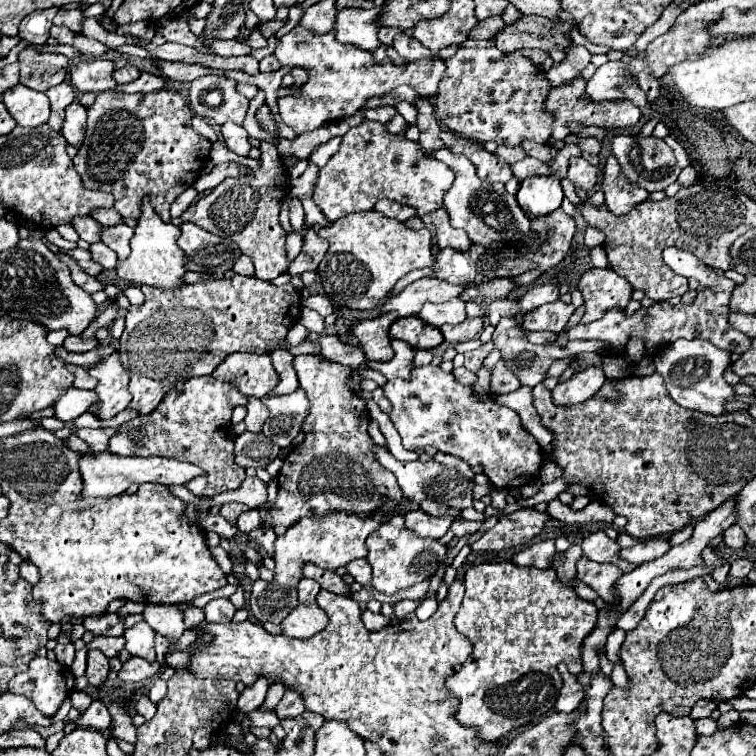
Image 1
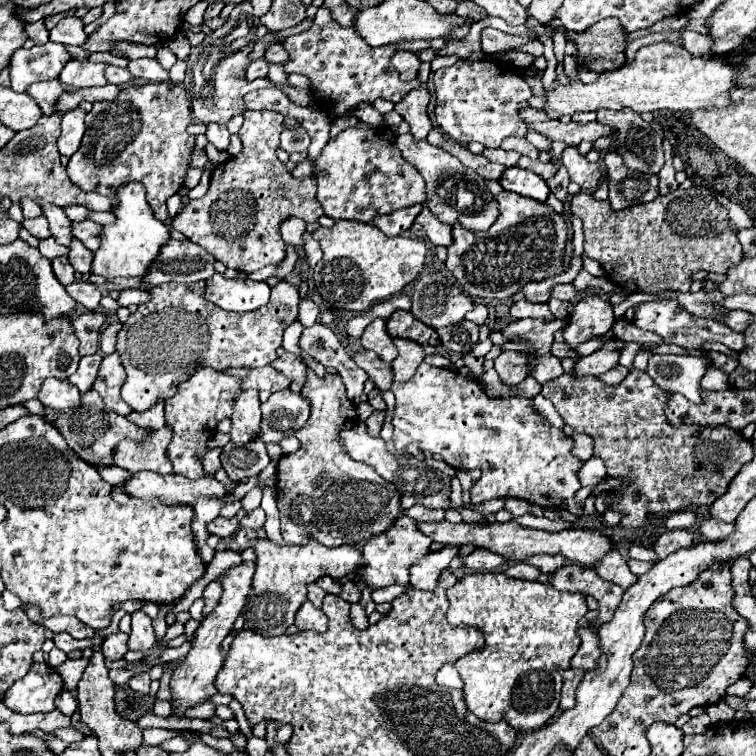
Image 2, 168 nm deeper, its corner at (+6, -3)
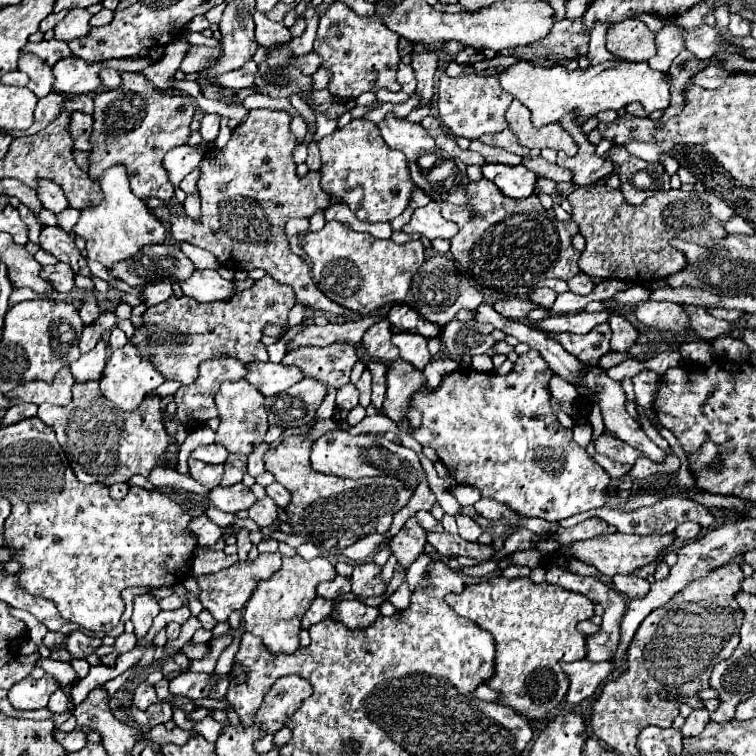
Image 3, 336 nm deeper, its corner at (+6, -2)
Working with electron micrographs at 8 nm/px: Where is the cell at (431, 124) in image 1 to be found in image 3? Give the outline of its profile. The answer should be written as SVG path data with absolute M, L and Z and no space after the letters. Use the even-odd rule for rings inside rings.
M415 43L413 45L413 63L411 63L411 67L415 69L415 79L417 79L415 93L421 97L417 107L425 107L433 99L437 57L435 57L435 53L429 53L427 47L423 47L423 43Z

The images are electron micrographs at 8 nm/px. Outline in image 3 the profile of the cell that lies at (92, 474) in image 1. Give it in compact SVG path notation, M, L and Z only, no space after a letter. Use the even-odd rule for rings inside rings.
M235 483L231 487L219 485L219 487L211 489L207 495L207 503L215 505L217 509L221 509L225 513L237 513L241 509L249 509L255 501L257 501L255 495L243 483Z

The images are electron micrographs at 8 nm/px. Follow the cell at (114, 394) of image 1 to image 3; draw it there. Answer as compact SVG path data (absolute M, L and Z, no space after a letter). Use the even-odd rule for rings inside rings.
M127 343L125 347L117 349L111 359L107 361L105 365L105 371L103 371L103 377L99 381L99 387L101 387L101 393L105 399L113 401L115 405L119 405L123 411L137 411L143 397L147 393L151 393L153 389L157 389L161 383L163 383L163 375L159 375L151 363L147 363L145 359L139 359L139 353L135 351L135 347L131 347L131 343Z

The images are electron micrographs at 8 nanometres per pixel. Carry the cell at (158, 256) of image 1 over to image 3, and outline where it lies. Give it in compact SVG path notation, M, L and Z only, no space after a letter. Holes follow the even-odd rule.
M115 165L115 167L107 169L105 175L99 179L99 185L105 195L103 203L99 203L97 207L83 209L81 219L73 227L73 231L77 235L87 239L87 247L85 247L87 259L99 261L101 265L111 269L115 263L137 255L145 245L165 241L167 231L165 231L163 223L151 213L151 209L145 205L143 199L133 195L133 191L129 187L127 171L123 165Z

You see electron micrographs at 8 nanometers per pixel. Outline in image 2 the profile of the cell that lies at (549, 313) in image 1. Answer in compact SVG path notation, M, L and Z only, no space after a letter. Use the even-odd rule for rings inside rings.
M525 298L515 300L509 308L509 314L513 320L521 320L521 318L541 318L541 320L553 320L553 314L549 310L547 304L533 304Z

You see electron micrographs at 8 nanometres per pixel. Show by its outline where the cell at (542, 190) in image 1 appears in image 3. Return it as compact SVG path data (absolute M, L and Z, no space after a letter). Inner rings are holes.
M483 165L483 177L493 181L503 195L523 199L535 195L537 187L537 175L529 171L525 165Z

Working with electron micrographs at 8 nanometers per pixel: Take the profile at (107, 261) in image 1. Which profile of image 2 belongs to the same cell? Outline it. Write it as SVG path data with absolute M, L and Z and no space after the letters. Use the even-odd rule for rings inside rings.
M71 240L67 258L69 258L71 266L75 268L75 272L79 272L79 274L89 274L89 272L91 272L93 252L87 250L87 248L83 246L83 242L79 242L79 240Z

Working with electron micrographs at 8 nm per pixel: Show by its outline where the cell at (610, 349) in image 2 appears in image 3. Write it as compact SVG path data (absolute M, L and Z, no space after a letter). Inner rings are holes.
M609 309L609 327L613 331L611 351L613 353L627 353L627 349L637 341L639 331L625 317L615 313L615 309Z

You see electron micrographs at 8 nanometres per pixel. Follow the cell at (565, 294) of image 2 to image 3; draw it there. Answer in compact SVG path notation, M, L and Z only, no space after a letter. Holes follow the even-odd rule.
M575 275L573 279L567 281L567 285L569 285L569 291L577 293L577 295L587 295L593 291L593 283L591 283L589 275Z

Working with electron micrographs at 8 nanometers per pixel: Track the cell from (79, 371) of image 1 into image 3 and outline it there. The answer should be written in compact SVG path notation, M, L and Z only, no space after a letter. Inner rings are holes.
M101 339L95 349L91 349L91 351L85 353L85 355L81 355L75 363L69 365L75 381L77 381L77 383L99 381L99 377L101 377L101 373L103 373L103 367L105 367L105 363L107 363L107 357L109 357L107 343Z

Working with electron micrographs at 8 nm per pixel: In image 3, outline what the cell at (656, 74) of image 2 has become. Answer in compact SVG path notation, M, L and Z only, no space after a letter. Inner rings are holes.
M521 61L509 67L499 77L501 77L503 89L513 93L515 99L519 99L523 105L531 109L531 121L535 127L547 125L551 121L559 121L569 113L579 117L591 117L605 109L621 111L633 101L641 103L647 113L665 111L671 101L667 75L651 69L649 63L605 61L599 65L591 65L587 69L581 69L581 67L567 69L565 65L539 67L539 65Z

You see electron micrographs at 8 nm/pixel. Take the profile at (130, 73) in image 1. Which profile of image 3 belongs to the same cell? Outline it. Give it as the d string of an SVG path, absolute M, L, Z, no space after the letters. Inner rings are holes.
M103 69L99 75L103 79L103 87L105 89L115 89L121 83L121 75L119 75L117 69Z

